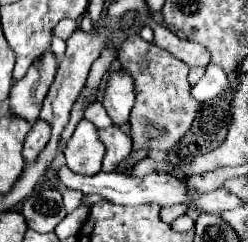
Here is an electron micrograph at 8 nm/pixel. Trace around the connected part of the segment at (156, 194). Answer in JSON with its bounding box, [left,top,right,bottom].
[57,165,191,207]

